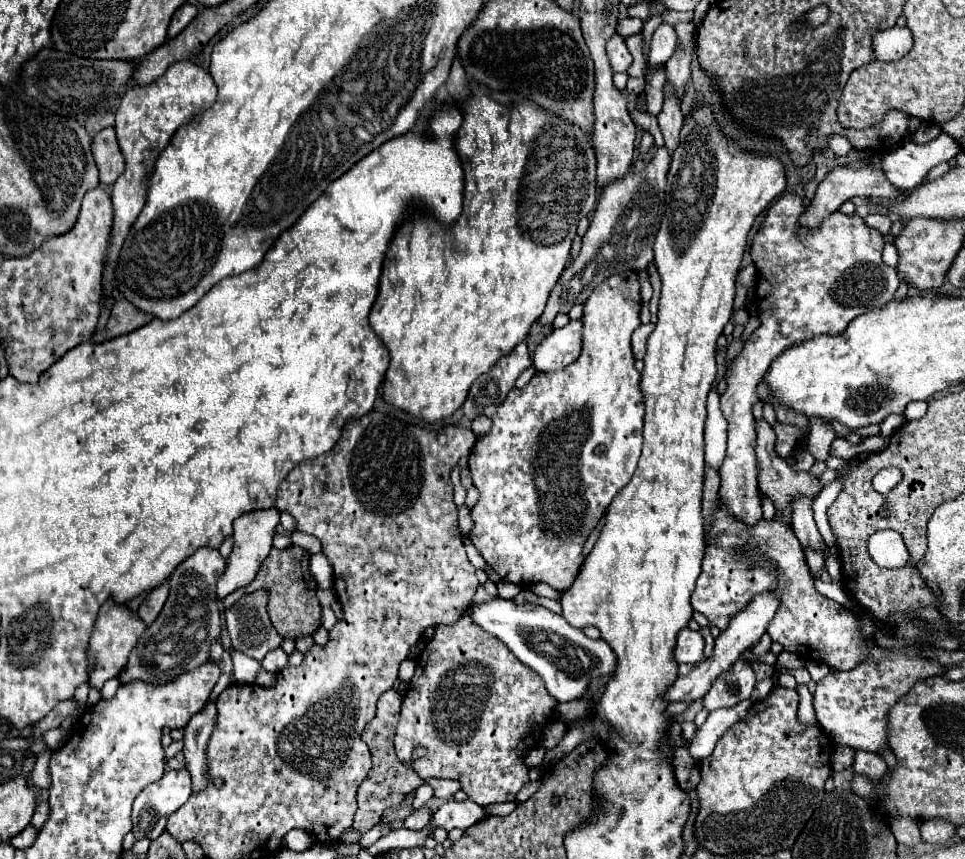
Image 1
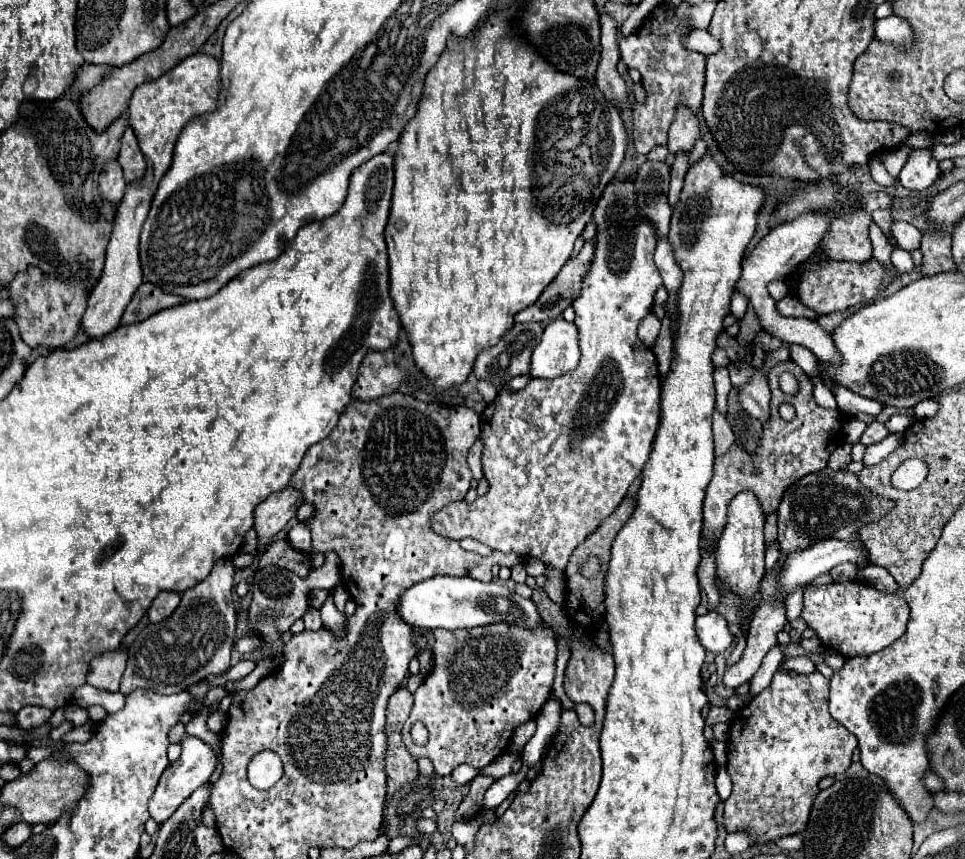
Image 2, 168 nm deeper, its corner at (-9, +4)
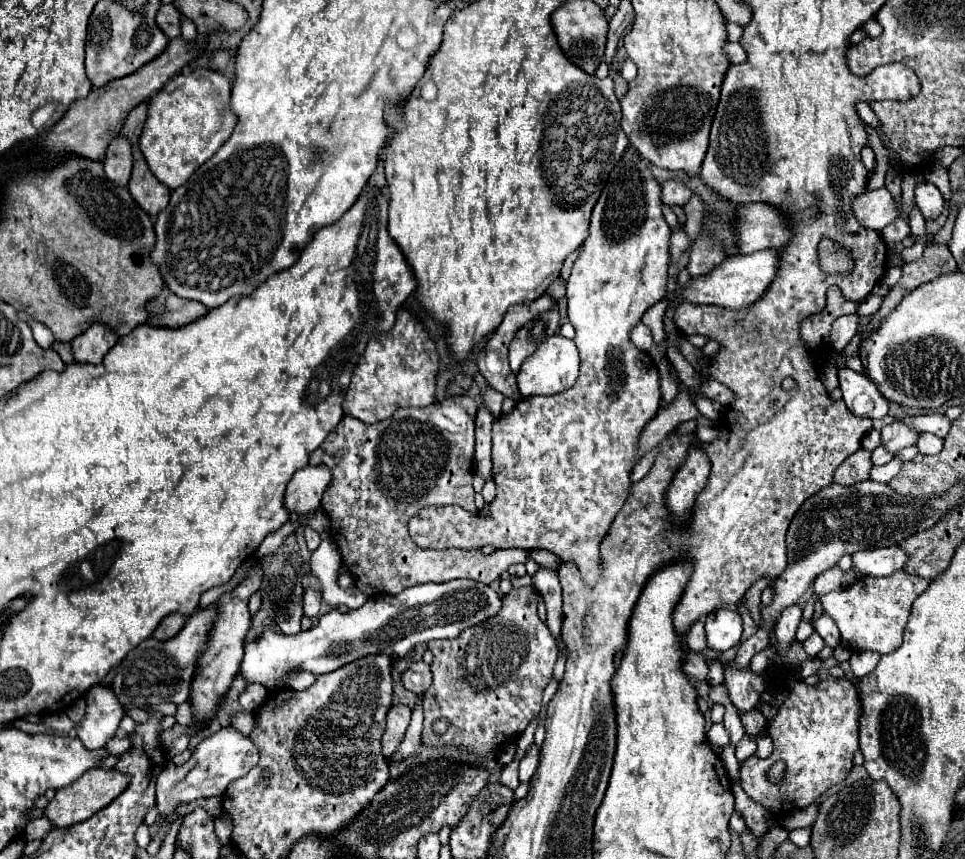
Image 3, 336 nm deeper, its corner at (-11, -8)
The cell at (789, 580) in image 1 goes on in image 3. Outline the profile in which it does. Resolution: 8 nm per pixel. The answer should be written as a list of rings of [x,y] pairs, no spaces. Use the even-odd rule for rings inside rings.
[[[896,570],[890,576],[862,576],[846,590],[832,590],[820,596],[822,608],[834,618],[840,628],[842,642],[850,650],[874,650],[890,654],[902,644],[902,634],[912,610],[912,602],[932,584],[932,580]]]

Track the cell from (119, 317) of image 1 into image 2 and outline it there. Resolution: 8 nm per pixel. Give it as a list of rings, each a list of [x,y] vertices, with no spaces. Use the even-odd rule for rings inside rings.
[[[142,282],[142,286],[136,290],[136,294],[132,296],[130,304],[126,306],[126,312],[122,316],[122,326],[124,324],[134,324],[134,322],[142,322],[148,316],[172,308],[180,304],[180,298],[164,294],[162,290],[156,290],[156,286],[148,286],[148,282]]]

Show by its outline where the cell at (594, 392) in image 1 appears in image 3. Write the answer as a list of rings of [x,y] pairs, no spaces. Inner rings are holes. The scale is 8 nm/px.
[[[628,146],[626,152],[622,154],[622,158],[618,160],[618,164],[612,168],[608,182],[592,210],[592,218],[590,218],[590,236],[582,242],[580,246],[580,256],[576,258],[570,278],[566,282],[566,298],[568,298],[568,318],[570,324],[576,328],[576,338],[574,344],[578,346],[580,352],[580,376],[574,382],[572,388],[568,388],[566,392],[554,394],[554,396],[530,396],[524,398],[522,402],[518,402],[514,406],[514,410],[506,416],[500,416],[494,422],[492,428],[492,462],[494,462],[494,482],[496,482],[496,498],[490,504],[490,514],[488,516],[472,516],[466,510],[460,510],[460,506],[428,506],[422,508],[416,516],[410,518],[408,528],[410,528],[410,536],[412,540],[422,546],[422,548],[434,548],[434,550],[444,550],[444,548],[482,548],[486,544],[494,544],[496,548],[522,548],[522,550],[534,550],[534,548],[544,548],[552,554],[556,554],[560,560],[574,560],[578,562],[578,568],[582,572],[582,578],[586,580],[586,584],[596,584],[598,576],[600,576],[600,542],[602,536],[606,534],[614,514],[618,514],[618,510],[624,506],[628,490],[630,490],[630,472],[632,468],[638,464],[638,436],[642,432],[642,428],[650,422],[650,418],[654,418],[654,414],[658,412],[658,404],[660,404],[660,382],[658,382],[658,370],[656,364],[652,360],[650,354],[638,350],[632,342],[630,342],[630,330],[640,322],[640,318],[644,316],[644,312],[656,304],[658,300],[662,300],[666,296],[666,282],[668,282],[668,260],[670,260],[670,252],[668,252],[668,240],[670,240],[670,228],[664,220],[662,214],[662,200],[660,200],[660,192],[662,186],[656,182],[656,178],[650,172],[650,166],[644,158],[638,156],[638,152]]]

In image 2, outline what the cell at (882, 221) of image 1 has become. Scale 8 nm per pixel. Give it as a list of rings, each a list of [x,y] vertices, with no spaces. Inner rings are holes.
[[[876,210],[874,214],[872,214],[872,220],[882,228],[882,232],[886,234],[886,236],[890,236],[890,224],[892,224],[892,216],[890,216],[890,212],[888,210]]]

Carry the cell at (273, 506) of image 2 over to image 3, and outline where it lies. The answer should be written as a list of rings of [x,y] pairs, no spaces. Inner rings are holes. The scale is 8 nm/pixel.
[[[306,466],[298,470],[286,488],[286,508],[296,514],[314,512],[330,482],[332,474],[326,466]]]

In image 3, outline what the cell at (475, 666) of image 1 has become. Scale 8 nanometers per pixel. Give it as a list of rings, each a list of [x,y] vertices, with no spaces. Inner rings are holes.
[[[534,586],[512,588],[502,596],[498,616],[494,614],[492,618],[470,626],[458,638],[428,642],[428,648],[434,654],[434,680],[426,694],[422,694],[422,738],[426,744],[462,744],[476,752],[478,762],[484,762],[492,748],[500,750],[518,738],[528,722],[538,716],[542,692],[552,678],[558,650],[548,626],[540,622],[536,606],[538,592]],[[438,718],[448,720],[448,730],[442,736],[436,736],[432,728]]]

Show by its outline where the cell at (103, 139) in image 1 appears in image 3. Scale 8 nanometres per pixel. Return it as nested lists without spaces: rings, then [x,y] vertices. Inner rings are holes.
[[[134,148],[134,168],[128,182],[128,190],[150,216],[156,216],[160,210],[164,210],[170,200],[170,190],[154,178],[138,148]]]

